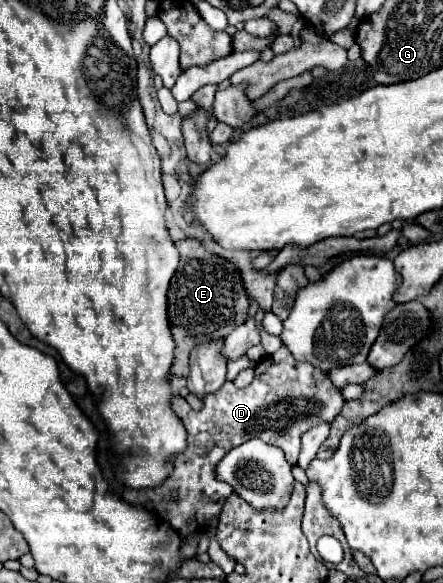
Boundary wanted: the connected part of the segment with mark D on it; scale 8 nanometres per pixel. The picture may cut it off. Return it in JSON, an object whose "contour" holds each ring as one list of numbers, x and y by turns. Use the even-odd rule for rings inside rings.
{"contour":[[282,346,258,362,254,382,248,388,236,388,234,382,224,382,218,392,208,394,202,402,202,410,196,412,182,396,170,400,174,414,182,420,188,432,186,452,172,460,174,470,170,472,170,478,156,488,124,488,122,494,128,502,156,508,160,518,168,520,182,538,206,530,210,522,220,516,226,498,234,492,228,484,214,480,214,468,228,450,250,438,260,438,266,444,280,446,286,460,294,466,298,462,302,434,322,422,330,424,340,414,344,398,340,388,330,382,328,372,296,360,290,350],[172,488,178,490,178,500,174,502,170,500]]}

